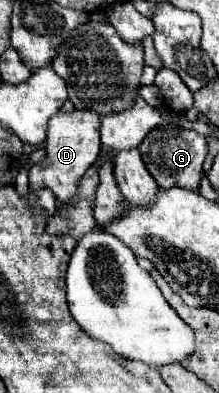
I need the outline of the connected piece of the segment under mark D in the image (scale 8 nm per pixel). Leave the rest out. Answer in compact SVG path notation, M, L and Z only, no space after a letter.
M73 111L73 113L55 113L49 121L47 141L45 141L45 159L35 163L29 169L29 187L31 191L39 191L41 187L51 189L57 195L59 203L69 203L77 195L77 185L85 171L95 163L101 151L99 141L101 117L97 113Z

